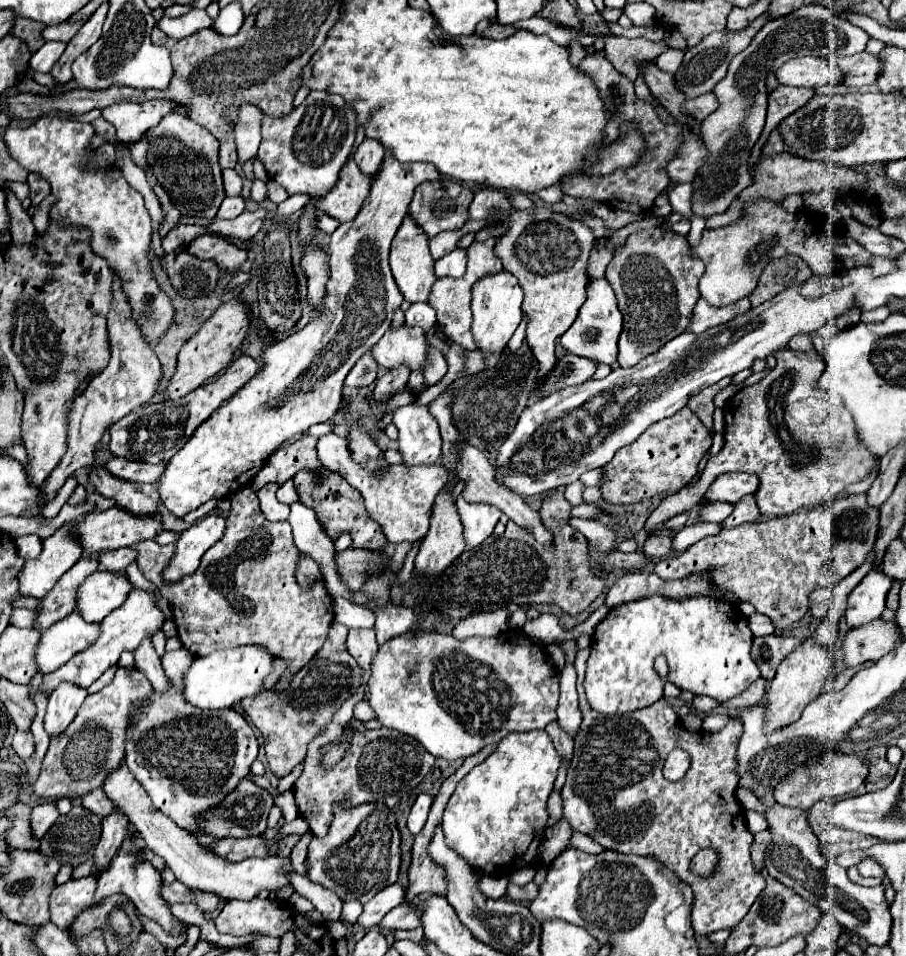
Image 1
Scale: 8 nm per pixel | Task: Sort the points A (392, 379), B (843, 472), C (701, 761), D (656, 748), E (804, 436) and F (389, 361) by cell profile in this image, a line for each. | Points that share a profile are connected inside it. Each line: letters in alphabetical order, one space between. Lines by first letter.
A
B E
C D
F

